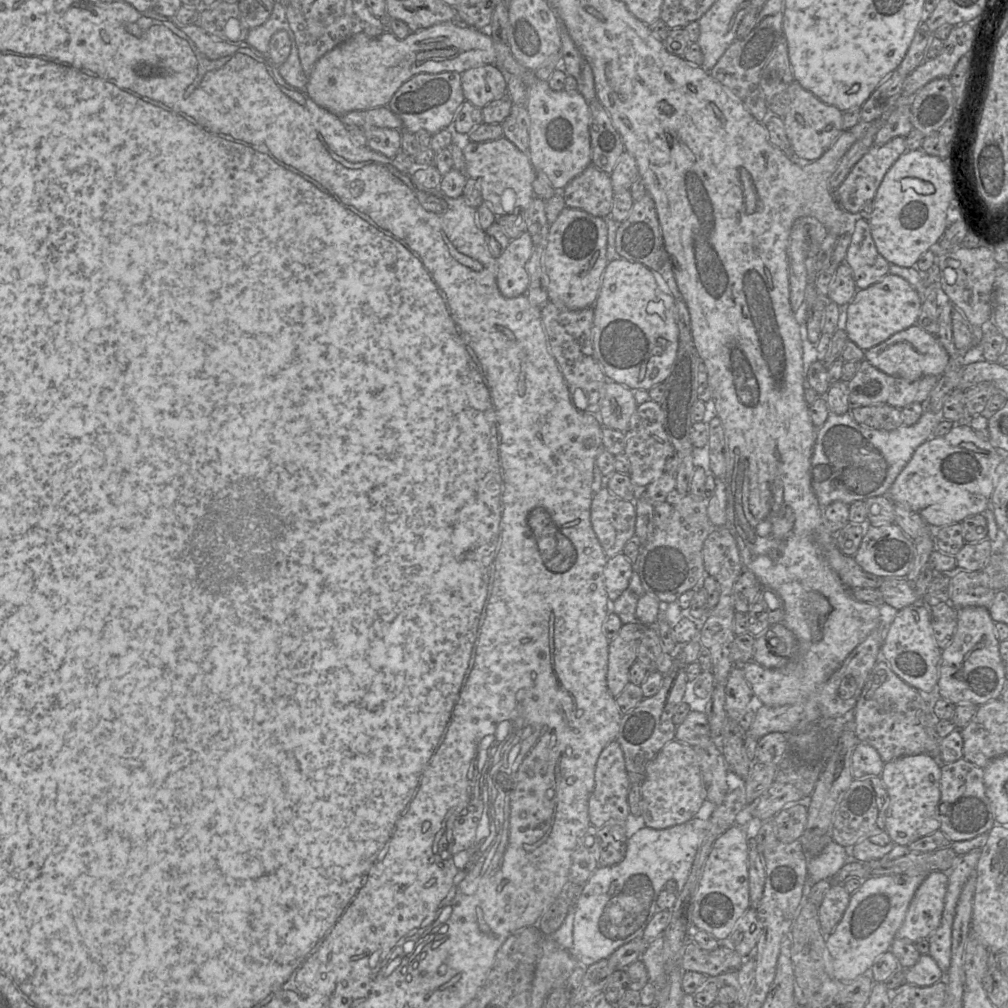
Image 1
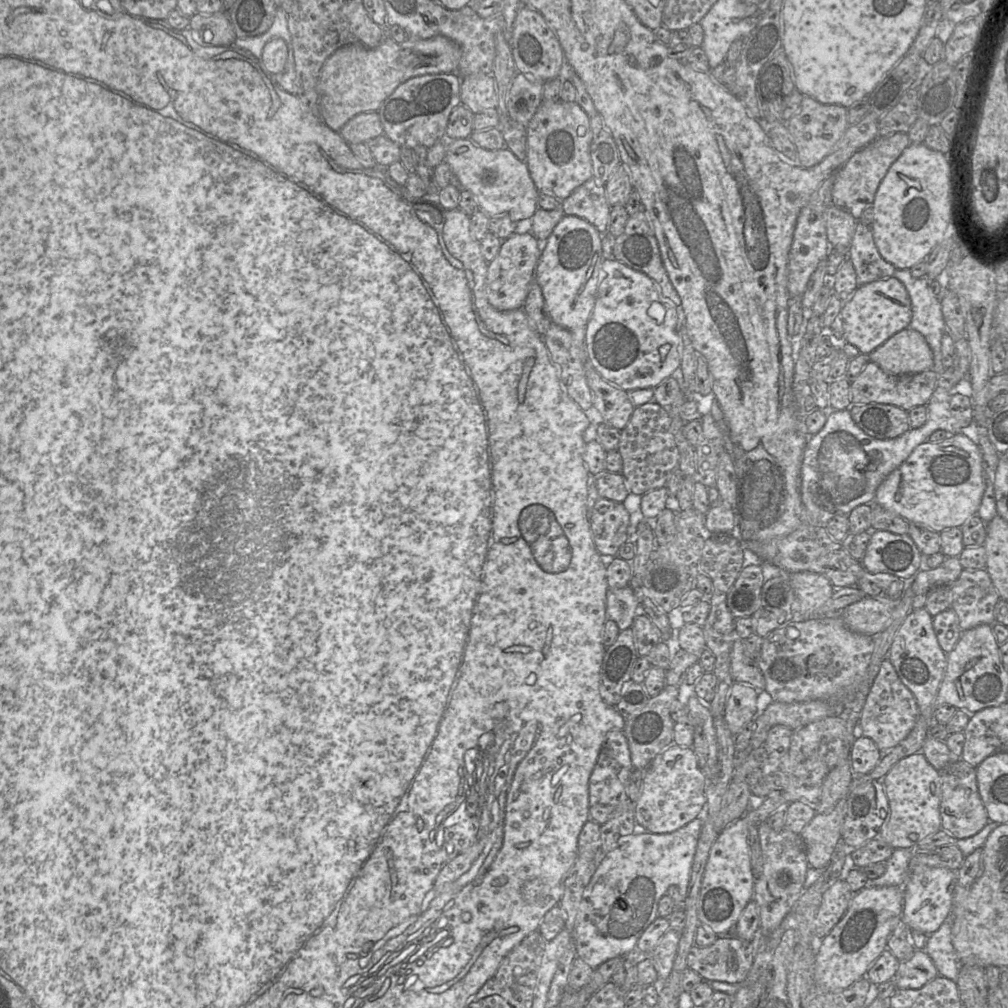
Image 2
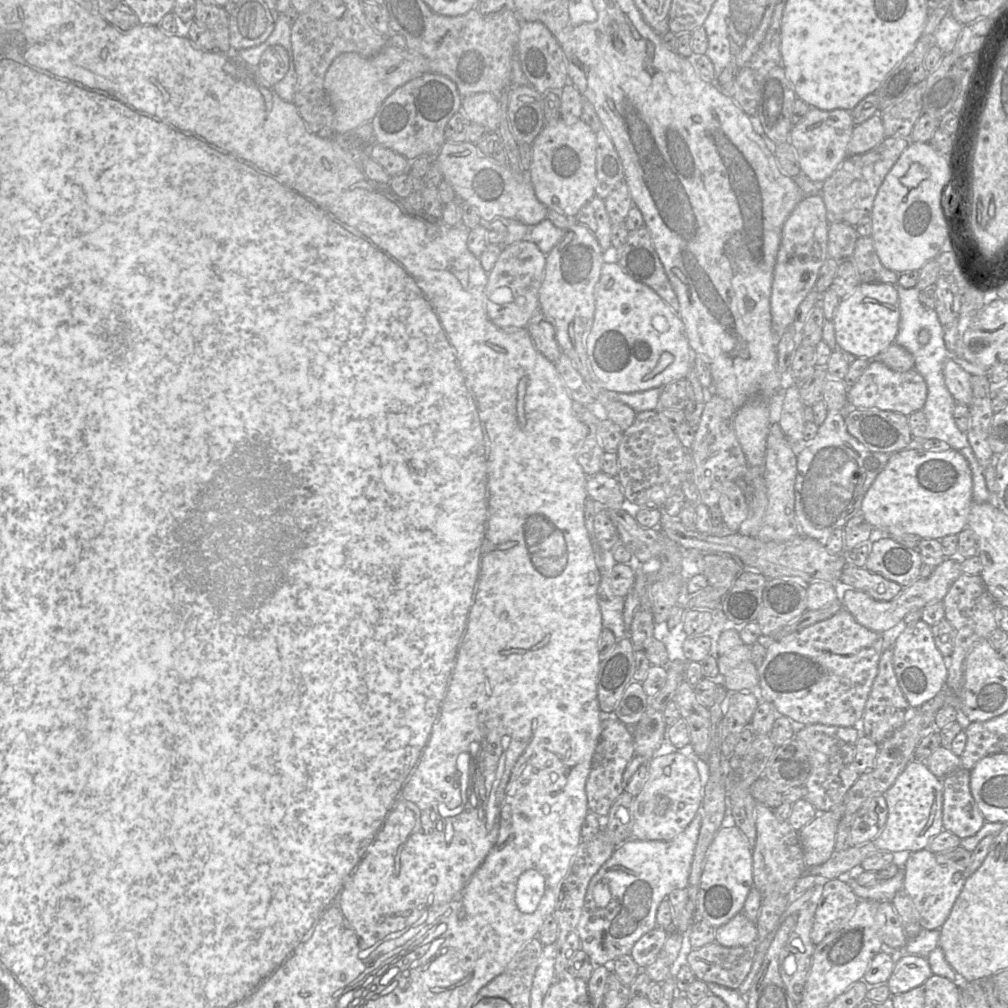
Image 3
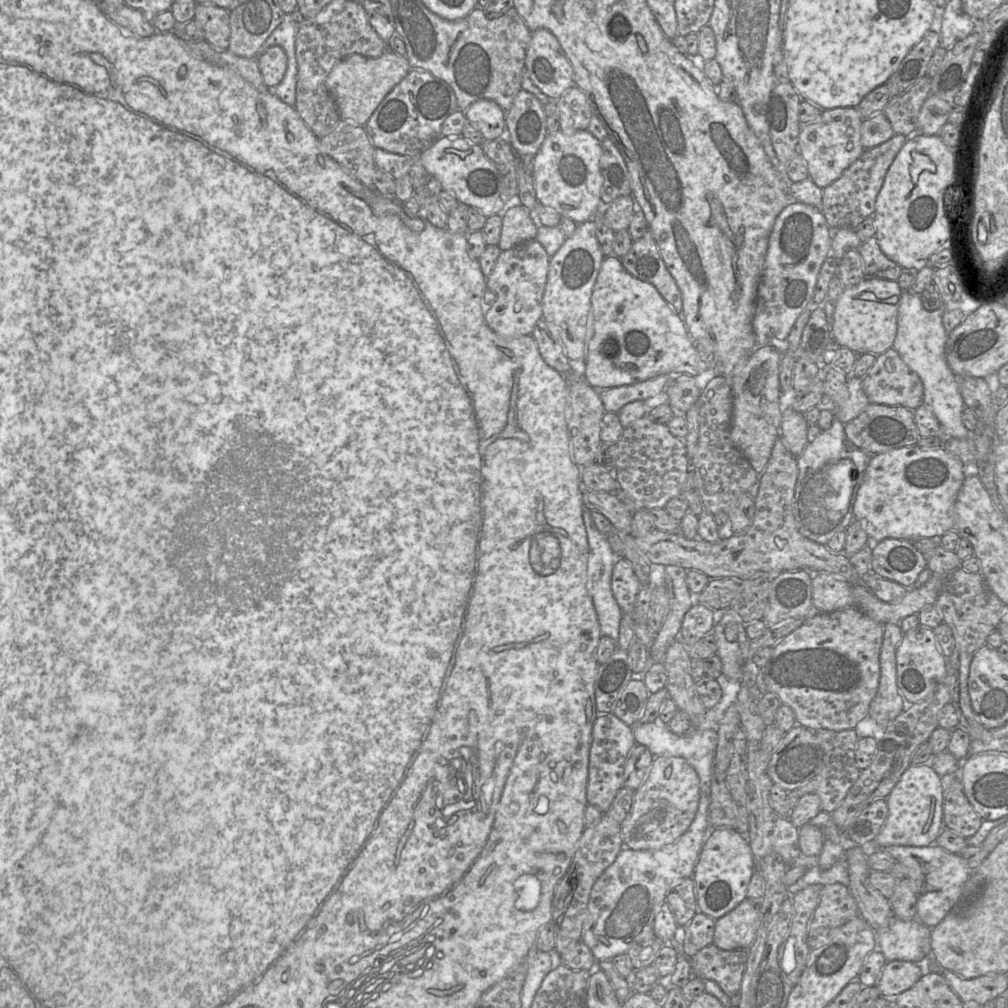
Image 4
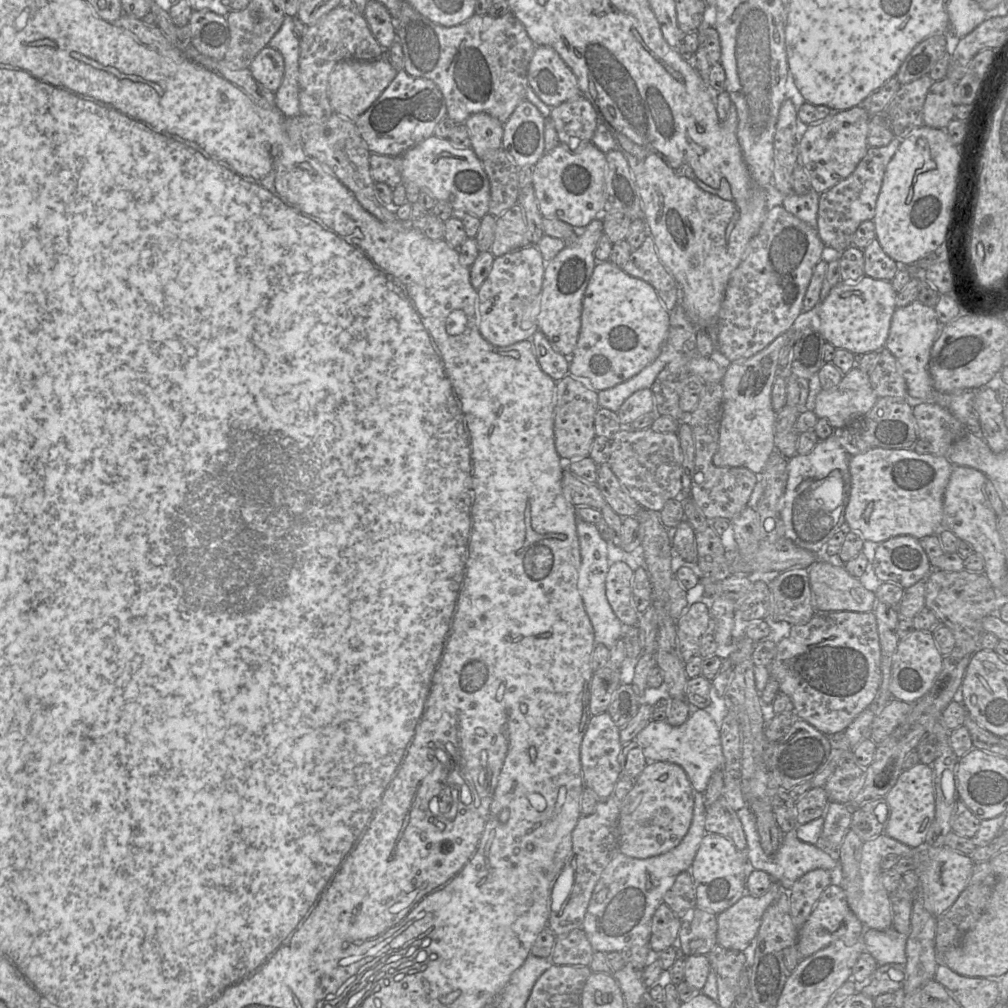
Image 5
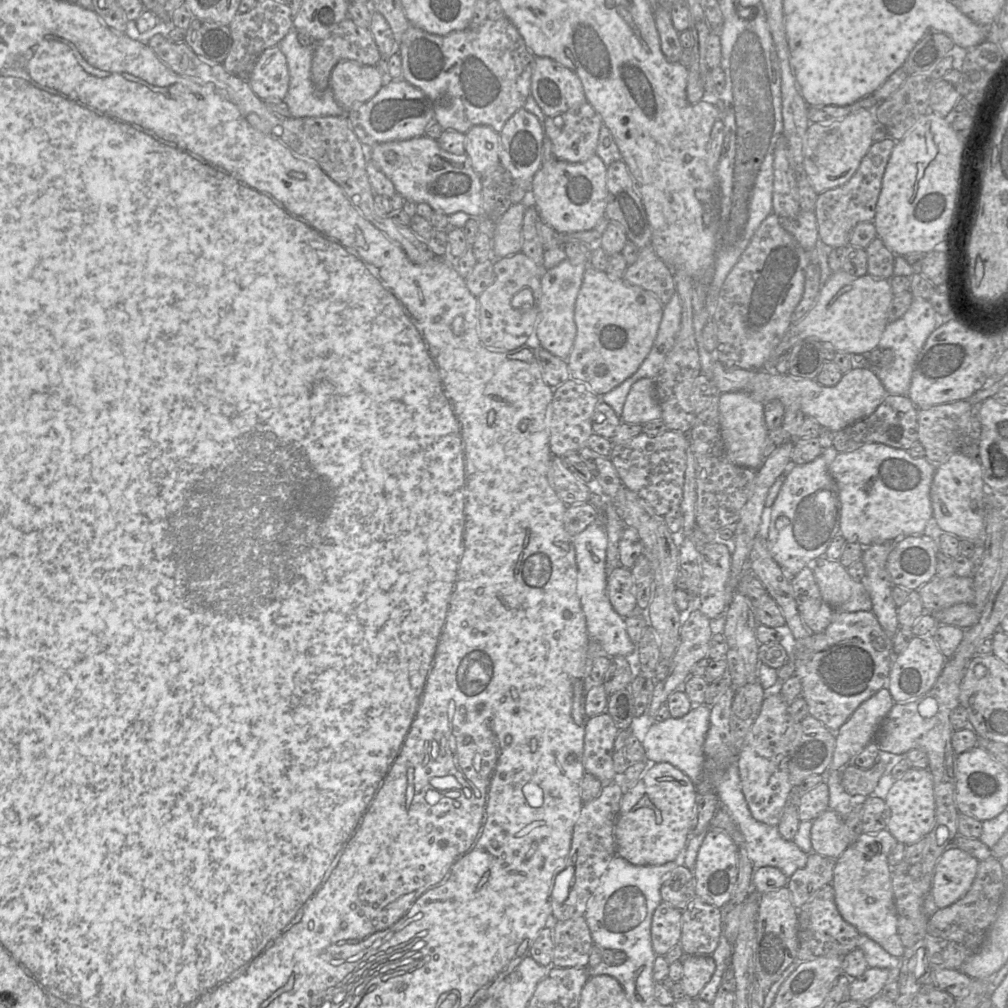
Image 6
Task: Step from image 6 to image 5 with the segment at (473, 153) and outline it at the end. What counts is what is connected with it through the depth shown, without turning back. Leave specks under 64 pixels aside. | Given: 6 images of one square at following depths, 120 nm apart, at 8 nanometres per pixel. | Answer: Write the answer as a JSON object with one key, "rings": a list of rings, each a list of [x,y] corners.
{"rings":[[[486,112],[470,115],[465,121],[471,140],[471,148],[482,159],[489,151],[502,147],[503,124]]]}

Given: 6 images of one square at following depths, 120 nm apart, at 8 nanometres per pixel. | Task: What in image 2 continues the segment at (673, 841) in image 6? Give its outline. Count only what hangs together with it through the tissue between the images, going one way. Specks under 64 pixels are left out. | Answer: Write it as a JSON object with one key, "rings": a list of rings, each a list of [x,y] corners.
{"rings":[[[672,743],[647,768],[642,791],[635,802],[635,821],[650,833],[674,832],[697,818],[706,803],[706,777],[691,747]]]}

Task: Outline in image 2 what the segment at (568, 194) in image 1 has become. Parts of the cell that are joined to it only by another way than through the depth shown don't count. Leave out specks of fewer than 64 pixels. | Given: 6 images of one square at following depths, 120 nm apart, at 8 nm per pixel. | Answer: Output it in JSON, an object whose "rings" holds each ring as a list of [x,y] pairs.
{"rings":[[[591,178],[562,201],[565,215],[575,215],[592,224],[603,235],[609,231],[611,206],[605,185]]]}

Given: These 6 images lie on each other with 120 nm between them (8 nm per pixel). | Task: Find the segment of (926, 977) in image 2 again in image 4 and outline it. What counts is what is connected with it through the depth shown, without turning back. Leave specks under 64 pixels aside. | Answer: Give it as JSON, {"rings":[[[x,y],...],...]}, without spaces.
{"rings":[[[901,960],[887,961],[877,980],[876,987],[881,996],[894,999],[913,987],[922,975],[922,964]]]}

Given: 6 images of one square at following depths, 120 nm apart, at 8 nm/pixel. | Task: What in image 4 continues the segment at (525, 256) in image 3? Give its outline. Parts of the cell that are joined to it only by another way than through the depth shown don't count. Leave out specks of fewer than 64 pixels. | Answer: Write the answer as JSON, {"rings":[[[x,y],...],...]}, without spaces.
{"rings":[[[537,240],[522,242],[501,251],[486,287],[495,294],[495,300],[484,317],[490,329],[502,338],[530,336],[535,324],[542,318],[542,302],[549,270],[549,255]]]}

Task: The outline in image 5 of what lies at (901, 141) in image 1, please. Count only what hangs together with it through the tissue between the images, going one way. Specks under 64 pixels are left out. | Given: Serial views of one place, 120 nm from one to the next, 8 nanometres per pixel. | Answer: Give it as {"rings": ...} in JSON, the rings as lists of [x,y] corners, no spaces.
{"rings":[[[894,137],[886,146],[869,147],[866,155],[850,176],[820,194],[816,229],[825,246],[843,252],[853,245],[854,234],[859,225],[866,220],[874,219],[886,167],[897,151],[901,140]]]}

